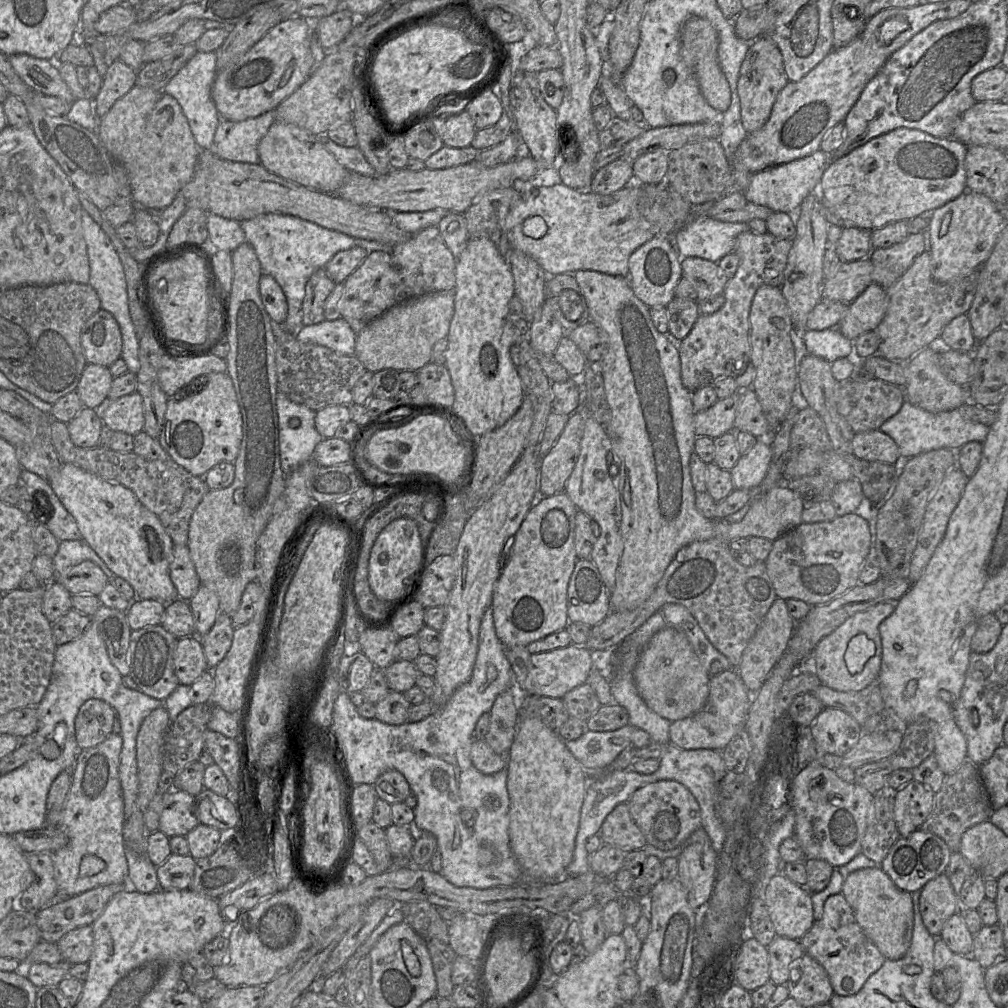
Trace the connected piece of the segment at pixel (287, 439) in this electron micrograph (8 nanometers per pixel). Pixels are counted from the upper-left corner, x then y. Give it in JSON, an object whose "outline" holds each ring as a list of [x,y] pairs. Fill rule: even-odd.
{"outline":[[[280,390],[277,392],[276,404],[279,418],[281,467],[286,480],[287,475],[312,458],[316,445],[323,440],[323,437],[315,427],[316,411],[305,405],[293,402]]]}

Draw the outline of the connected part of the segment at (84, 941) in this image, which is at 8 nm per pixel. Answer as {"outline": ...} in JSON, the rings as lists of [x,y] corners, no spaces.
{"outline":[[[86,925],[68,932],[56,944],[63,961],[73,965],[88,963],[93,950],[93,942],[93,927]]]}

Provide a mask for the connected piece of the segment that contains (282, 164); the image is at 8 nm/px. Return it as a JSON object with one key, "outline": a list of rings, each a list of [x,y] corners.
{"outline":[[[275,121],[269,128],[267,134],[261,139],[258,145],[258,154],[260,163],[268,171],[276,174],[286,180],[298,183],[306,188],[317,190],[323,193],[335,194],[344,183],[348,173],[354,172],[347,170],[339,164],[336,159],[330,154],[319,142],[317,135],[301,129],[295,124]]]}

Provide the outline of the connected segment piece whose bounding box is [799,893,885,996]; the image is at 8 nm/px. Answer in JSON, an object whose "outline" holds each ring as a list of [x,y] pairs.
{"outline":[[[841,893],[826,899],[822,918],[815,921],[799,941],[805,954],[826,970],[834,993],[840,996],[856,994],[885,961],[885,957],[862,931],[853,909]]]}

